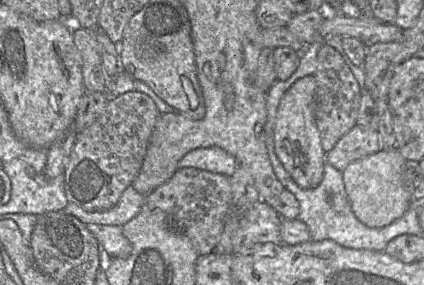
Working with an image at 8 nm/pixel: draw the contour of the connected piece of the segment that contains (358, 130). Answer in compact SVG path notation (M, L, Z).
M356 124L338 140L333 149L326 153L326 161L343 172L353 161L380 150L382 144L378 131Z

